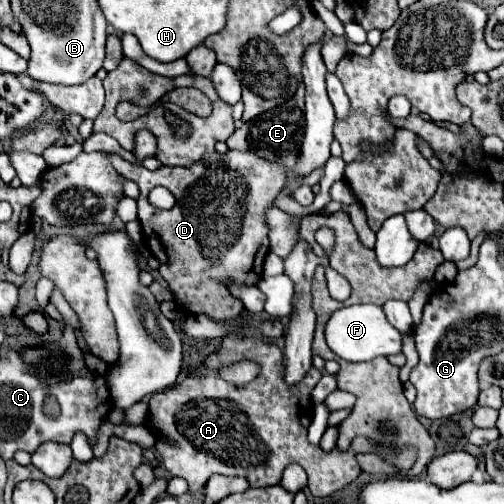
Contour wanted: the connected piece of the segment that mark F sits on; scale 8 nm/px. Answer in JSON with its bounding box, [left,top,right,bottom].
[325,305,401,361]

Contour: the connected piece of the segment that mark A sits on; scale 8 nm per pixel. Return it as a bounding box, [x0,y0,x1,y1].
[149,335,361,497]

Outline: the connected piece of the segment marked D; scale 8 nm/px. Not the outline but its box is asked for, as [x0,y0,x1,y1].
[111,151,287,321]

